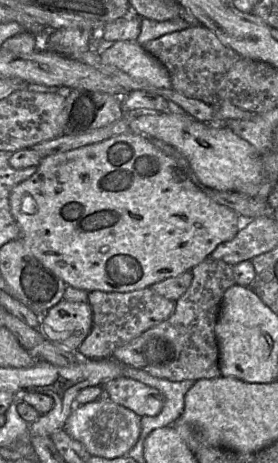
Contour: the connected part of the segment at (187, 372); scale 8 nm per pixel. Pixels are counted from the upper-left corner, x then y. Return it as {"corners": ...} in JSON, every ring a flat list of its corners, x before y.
{"corners":[[208,257,192,269,192,274,192,283,176,301,174,313,129,343,116,348,111,358,153,377,175,382,222,376,215,326,226,290,236,284,233,265]]}

